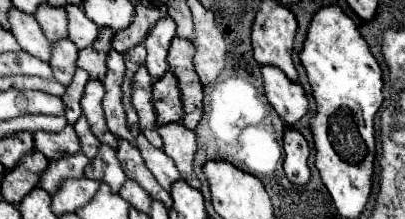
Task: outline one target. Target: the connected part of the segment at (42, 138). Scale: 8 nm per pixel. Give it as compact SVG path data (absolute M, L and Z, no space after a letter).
M71 125L65 127L61 135L47 135L45 131L39 131L33 135L33 139L35 139L35 147L39 147L39 151L49 161L57 161L81 153L81 141Z

